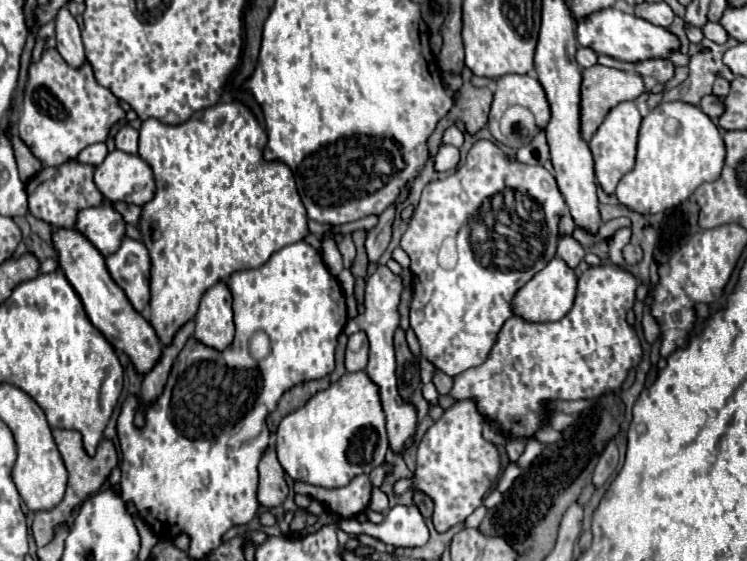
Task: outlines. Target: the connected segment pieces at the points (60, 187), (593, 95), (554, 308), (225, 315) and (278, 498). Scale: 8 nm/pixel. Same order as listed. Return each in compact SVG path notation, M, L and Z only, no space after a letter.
M68 160L66 164L60 164L56 168L44 168L26 184L30 214L38 220L48 222L54 228L68 228L68 230L74 228L80 210L90 206L100 206L104 200L104 196L94 186L92 174L94 166L82 164L78 160Z
M594 64L590 68L582 68L582 88L580 88L580 134L588 142L602 120L606 118L606 112L614 108L614 104L620 104L622 100L634 100L644 92L642 76L630 74L616 68L606 68L600 64Z
M552 258L530 282L526 282L512 298L512 312L526 322L556 322L568 314L576 296L576 274L562 264L562 258Z
M226 282L212 286L200 302L196 314L194 338L208 348L226 350L234 340L232 320L232 296Z
M268 446L258 464L258 492L256 498L262 506L274 508L288 496L288 484L284 480L284 470L276 458L274 446Z

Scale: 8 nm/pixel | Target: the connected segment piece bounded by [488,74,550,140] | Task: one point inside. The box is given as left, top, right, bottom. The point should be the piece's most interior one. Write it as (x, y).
(521, 89)

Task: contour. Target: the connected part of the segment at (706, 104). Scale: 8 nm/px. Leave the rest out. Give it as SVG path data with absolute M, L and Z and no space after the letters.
M708 94L708 96L704 96L704 98L700 100L702 112L708 114L714 122L716 122L718 116L722 114L722 104L724 104L724 100L722 100L722 98L716 98L716 96L712 96L712 94Z

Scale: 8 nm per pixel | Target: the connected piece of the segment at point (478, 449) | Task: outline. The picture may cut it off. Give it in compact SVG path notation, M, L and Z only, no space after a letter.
M458 400L434 422L418 444L418 466L412 480L398 480L394 484L396 494L418 488L434 500L432 522L438 532L446 532L455 524L463 523L466 516L482 504L494 480L498 480L500 456L496 446L482 436L484 422L486 416L478 410L476 400Z

